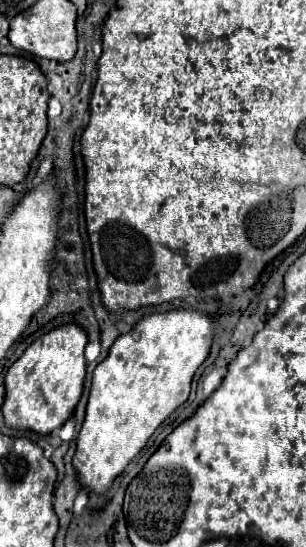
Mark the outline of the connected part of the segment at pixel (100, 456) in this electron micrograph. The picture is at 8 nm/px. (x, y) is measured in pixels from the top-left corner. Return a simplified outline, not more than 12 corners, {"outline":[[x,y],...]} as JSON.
{"outline":[[136,322],[96,366],[80,484],[106,492],[188,400],[216,322]]}

